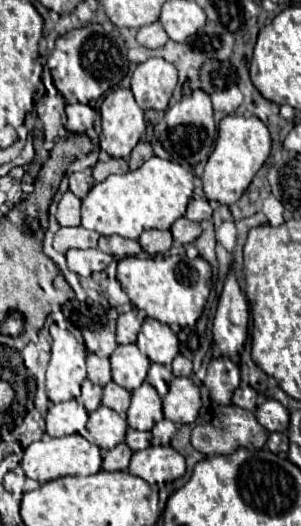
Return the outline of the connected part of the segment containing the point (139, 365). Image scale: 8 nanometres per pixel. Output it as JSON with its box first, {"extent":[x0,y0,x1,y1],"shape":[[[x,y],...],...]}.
{"extent":[111,344,151,392],"shape":[[[135,344],[117,346],[111,354],[111,370],[113,370],[113,382],[123,386],[125,390],[133,392],[137,390],[151,366],[151,360],[139,352]]]}

